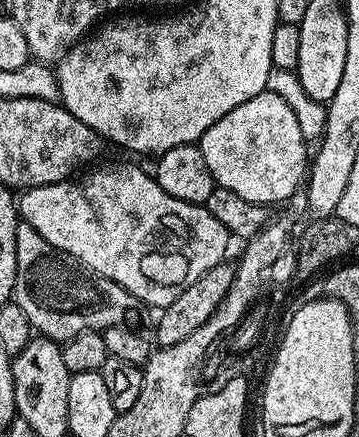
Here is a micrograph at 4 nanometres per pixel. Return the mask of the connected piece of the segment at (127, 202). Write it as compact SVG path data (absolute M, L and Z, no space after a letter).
M135 162L108 163L105 167L95 167L91 168L93 171L89 175L81 174L79 177L63 179L60 183L27 188L21 194L24 196L19 196L18 199L19 218L23 222L29 223L50 245L54 245L56 251L65 251L71 259L81 263L93 275L101 275L118 285L122 285L122 289L129 291L134 298L140 300L141 304L148 306L149 303L150 306L156 307L155 309L163 309L170 306L187 287L194 285L194 281L198 281L198 277L202 277L202 273L206 273L214 265L225 262L227 255L224 254L228 251L230 236L227 229L222 225L222 221L218 221L218 217L214 217L214 213L210 213L207 206L178 201L174 197L170 197L170 193L166 193L166 189L162 189L162 185L158 185L158 181L144 173Z

